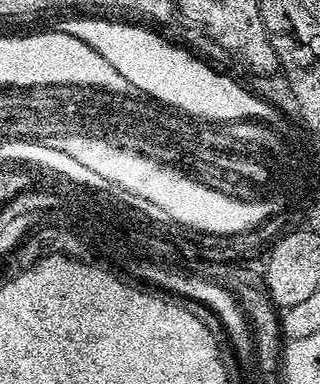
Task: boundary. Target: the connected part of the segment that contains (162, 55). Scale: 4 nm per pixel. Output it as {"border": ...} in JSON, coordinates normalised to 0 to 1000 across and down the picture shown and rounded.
{"border":[[[194,44],[175,60],[178,78],[225,96],[281,102],[381,195],[406,195],[431,216],[431,242],[506,247],[581,289],[619,289],[619,299],[819,299],[819,320],[856,320],[881,331],[900,318],[844,268],[828,268],[806,247],[791,247],[769,227],[753,227],[731,206],[666,185],[644,164],[628,164],[606,143],[591,143],[569,122],[541,122],[519,102],[444,65],[416,60],[353,60],[344,49],[278,44]]]}

